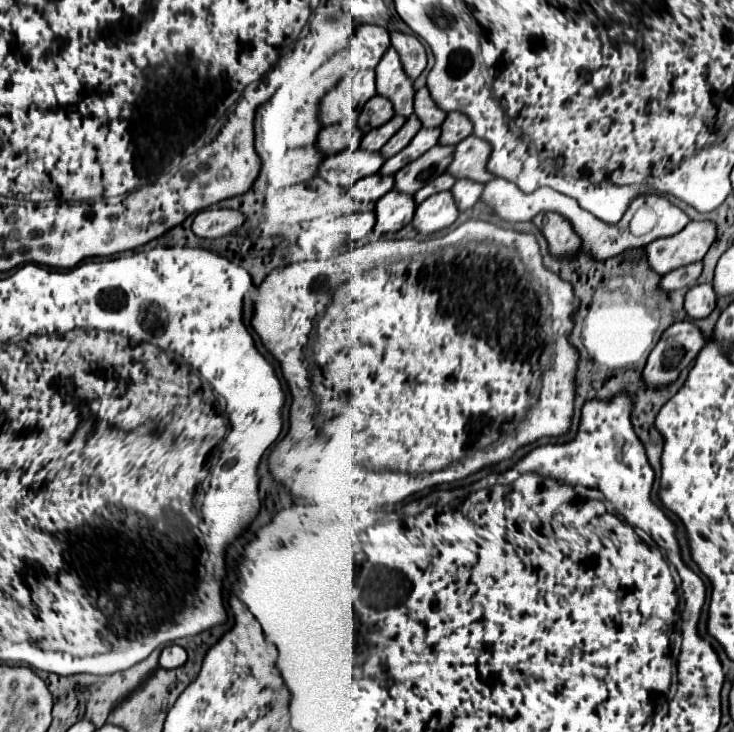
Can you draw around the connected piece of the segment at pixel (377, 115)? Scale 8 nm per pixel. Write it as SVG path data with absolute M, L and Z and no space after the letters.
M375 95L373 99L369 99L365 103L365 107L357 119L357 125L363 133L369 133L371 129L377 129L383 123L387 123L393 115L395 115L395 111L393 111L391 101L381 97L381 95Z

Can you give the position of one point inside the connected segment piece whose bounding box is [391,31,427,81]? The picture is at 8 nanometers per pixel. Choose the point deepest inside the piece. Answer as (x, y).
(412, 54)

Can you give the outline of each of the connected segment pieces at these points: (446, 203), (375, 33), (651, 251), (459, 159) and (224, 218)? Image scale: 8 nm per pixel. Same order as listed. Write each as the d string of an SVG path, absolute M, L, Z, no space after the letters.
M445 191L445 193L431 195L421 205L417 205L411 225L417 233L431 235L431 233L443 231L449 225L453 225L457 215L459 215L459 211L453 201L453 195L451 195L451 191Z
M361 25L349 43L347 61L355 69L375 69L387 47L389 47L387 29L377 25Z
M689 221L677 235L657 239L645 247L649 267L659 275L667 275L677 267L701 261L715 241L715 233L711 221Z
M469 135L465 137L465 141L455 145L453 161L447 167L447 173L455 179L473 179L475 183L487 183L489 179L493 179L493 175L485 167L489 153L489 143L475 135Z
M205 209L197 213L197 217L191 223L191 231L197 237L223 237L237 229L243 223L243 215L233 209Z

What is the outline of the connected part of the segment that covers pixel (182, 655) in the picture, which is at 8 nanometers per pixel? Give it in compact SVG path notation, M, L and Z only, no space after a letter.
M167 645L167 647L161 651L159 665L165 667L165 669L177 669L177 667L181 667L185 661L187 661L187 653L185 653L183 647L179 647L179 645Z

